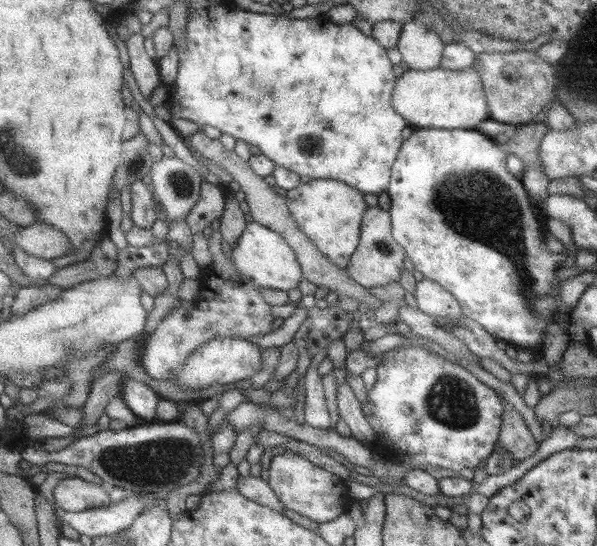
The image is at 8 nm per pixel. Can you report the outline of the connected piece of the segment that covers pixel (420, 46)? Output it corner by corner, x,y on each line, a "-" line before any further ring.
401,23
395,47
401,53
401,60
413,70
438,68
445,46
432,29
420,23

